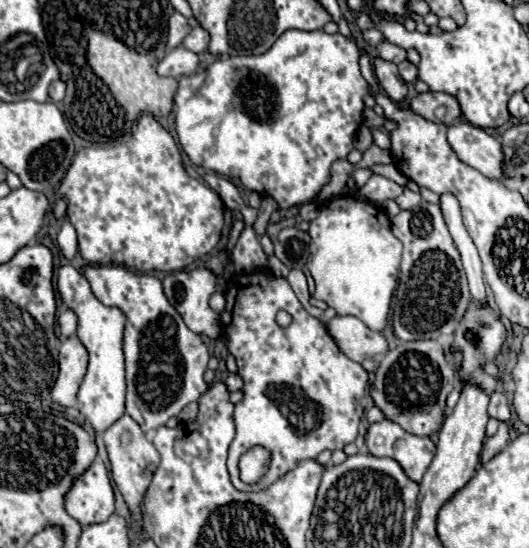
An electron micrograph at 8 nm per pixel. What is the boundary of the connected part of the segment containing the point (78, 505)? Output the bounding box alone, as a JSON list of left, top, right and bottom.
[64,459,114,527]

